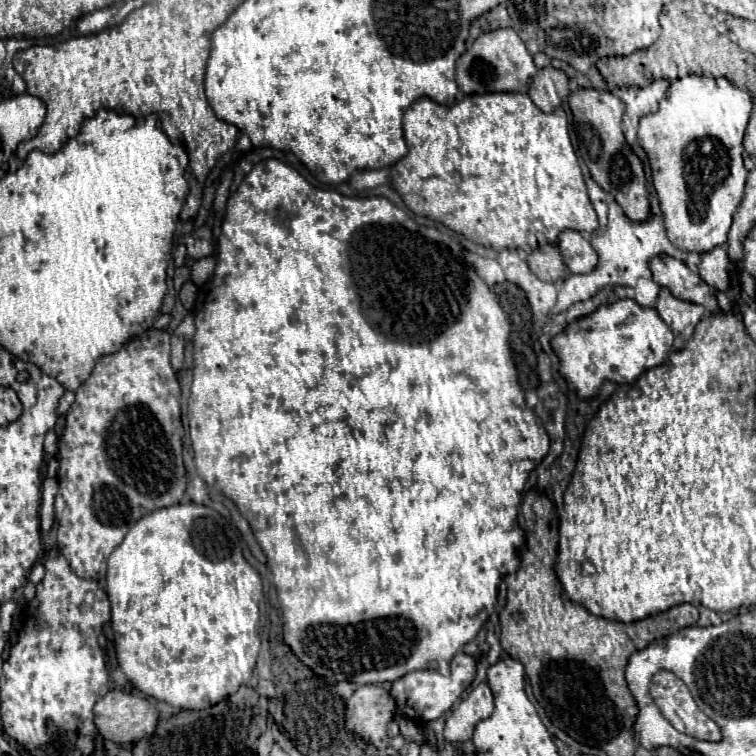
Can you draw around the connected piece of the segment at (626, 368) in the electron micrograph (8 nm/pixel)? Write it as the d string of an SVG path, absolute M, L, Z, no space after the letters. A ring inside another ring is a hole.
M624 298L612 304L602 304L592 314L566 326L566 330L552 338L552 348L560 360L560 374L568 382L568 388L580 398L594 398L604 380L616 384L634 382L644 370L666 362L672 340L672 330L654 308Z

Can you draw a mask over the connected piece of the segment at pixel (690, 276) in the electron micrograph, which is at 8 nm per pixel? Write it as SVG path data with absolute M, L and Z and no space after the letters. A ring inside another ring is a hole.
M666 254L654 256L650 260L650 272L652 272L652 280L658 286L670 288L670 292L676 298L702 304L712 314L720 310L716 298L710 294L712 288L698 274L694 274L682 260L676 260Z

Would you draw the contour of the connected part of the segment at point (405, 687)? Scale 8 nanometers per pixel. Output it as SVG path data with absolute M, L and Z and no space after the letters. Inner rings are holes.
M460 652L454 656L450 668L452 672L448 676L442 676L436 670L416 670L396 680L390 688L390 696L394 698L398 712L412 722L430 722L438 720L446 710L450 710L452 704L462 696L462 692L472 684L476 676L476 664L468 654Z

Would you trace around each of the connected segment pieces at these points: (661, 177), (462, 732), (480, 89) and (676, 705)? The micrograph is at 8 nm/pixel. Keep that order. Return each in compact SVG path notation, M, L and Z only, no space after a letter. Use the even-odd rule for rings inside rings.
M688 74L670 84L666 96L660 100L658 112L640 120L636 142L644 148L650 162L652 186L664 216L664 230L668 240L682 252L710 252L712 248L726 244L732 216L744 198L748 172L742 164L742 138L750 112L750 94L736 88L730 80Z
M486 682L478 684L460 704L454 706L452 714L446 720L444 726L444 738L446 742L462 742L470 740L474 726L480 720L490 718L494 710L494 696Z
M498 28L480 34L456 62L456 84L464 94L526 92L534 74L536 66L532 56L512 28Z
M668 670L654 674L650 694L664 718L682 734L698 740L720 740L720 728L694 702L686 684Z

